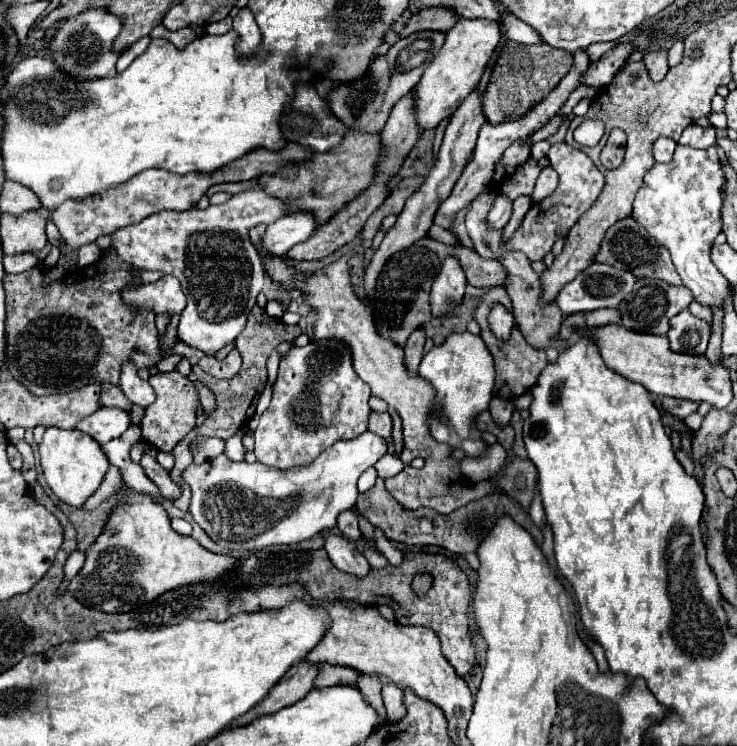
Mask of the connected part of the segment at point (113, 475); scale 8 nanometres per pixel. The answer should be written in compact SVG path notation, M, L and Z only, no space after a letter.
M110 467L108 473L104 475L102 485L98 487L98 491L84 503L84 509L96 509L100 503L104 503L106 499L110 499L122 485L124 485L124 481L122 481L120 471L116 471L114 467Z

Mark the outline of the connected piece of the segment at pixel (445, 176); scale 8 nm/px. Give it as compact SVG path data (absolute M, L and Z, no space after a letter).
M478 87L460 103L460 107L456 109L456 113L450 117L450 123L446 127L446 135L438 153L438 161L436 165L430 169L428 177L424 179L424 183L420 185L420 189L416 189L416 193L412 193L412 197L406 201L404 211L398 215L398 221L388 229L388 233L384 235L384 241L380 243L378 251L374 253L370 265L366 267L366 275L364 275L364 287L366 287L366 299L374 301L374 287L376 287L376 279L380 275L380 269L384 267L384 263L398 251L408 249L408 245L412 245L414 241L426 237L428 229L432 227L432 219L434 213L438 209L438 205L452 193L452 187L456 185L458 177L462 175L464 165L468 163L468 157L476 145L478 139L478 129L484 123L484 115L482 115L482 105L480 105L480 91Z

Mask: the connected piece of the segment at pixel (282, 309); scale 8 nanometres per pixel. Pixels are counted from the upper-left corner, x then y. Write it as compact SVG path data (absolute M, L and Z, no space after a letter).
M268 299L268 303L266 303L266 313L268 313L270 317L280 319L286 311L288 311L288 307L286 307L280 299Z

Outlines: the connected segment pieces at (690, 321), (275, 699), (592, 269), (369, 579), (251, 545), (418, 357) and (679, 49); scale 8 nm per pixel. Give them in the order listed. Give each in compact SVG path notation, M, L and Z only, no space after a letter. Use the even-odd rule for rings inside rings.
M682 311L670 321L670 349L676 353L702 355L710 337L710 325L704 319L694 317L690 311Z
M300 661L300 663L292 665L292 669L288 669L288 673L284 673L284 677L272 687L272 693L268 693L268 697L264 697L264 701L260 701L260 705L256 705L256 709L244 713L244 717L240 717L240 721L232 721L232 727L244 727L244 725L252 723L254 717L272 715L272 713L280 711L282 707L294 705L314 687L316 673L318 673L316 663Z
M592 263L574 281L564 285L554 301L564 315L572 315L572 313L580 313L580 311L586 313L586 311L594 311L594 309L600 309L600 307L616 307L632 291L634 281L636 279L628 271L614 269L614 267L602 265L602 263Z
M324 549L318 551L292 551L292 553L270 553L270 551L260 551L260 555L250 555L248 559L240 559L240 567L236 569L236 587L258 587L258 585L290 585L290 583L300 583L306 587L306 591L320 601L338 601L338 599L348 599L360 605L388 605L394 609L396 621L402 625L424 625L436 631L442 643L442 653L446 661L454 667L456 675L464 677L474 665L474 645L472 637L468 633L468 611L470 611L470 601L472 601L472 589L470 589L470 579L464 569L460 569L450 557L446 555L432 555L432 553L404 553L404 563L400 567L388 567L388 569L370 569L370 573L364 579L358 579L354 575L338 571ZM418 573L428 573L432 577L432 585L426 591L426 595L416 595L412 591L412 579Z
M362 433L356 439L338 441L332 447L328 447L318 459L314 459L310 465L304 467L292 467L292 469L274 469L262 463L234 463L226 455L220 455L216 459L208 459L202 465L190 465L182 477L192 489L192 501L190 501L190 515L192 519L206 531L206 535L218 543L226 551L260 551L264 547L272 545L294 545L302 543L316 533L328 531L336 525L336 517L352 509L356 505L358 489L356 481L358 477L372 467L380 457L384 457L388 451L388 443L378 437L376 433Z
M416 329L410 337L408 337L408 343L404 347L404 355L406 355L406 367L410 373L416 373L418 371L418 365L422 361L422 353L424 353L424 341L426 341L426 335L424 335L424 329Z
M678 41L678 43L668 51L668 63L670 63L670 67L676 67L676 65L682 61L682 55L684 55L684 41Z

